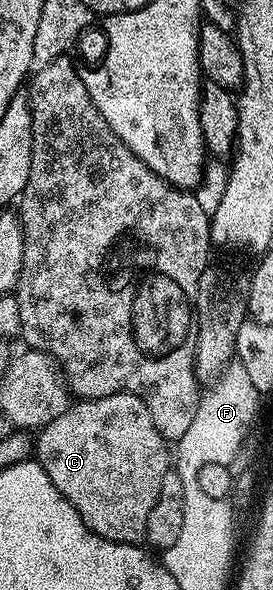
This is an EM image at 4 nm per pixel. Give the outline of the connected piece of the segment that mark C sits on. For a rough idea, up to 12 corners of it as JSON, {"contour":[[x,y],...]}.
{"contour":[[126,391],[74,402],[35,461],[99,537],[145,543],[170,444]]}

